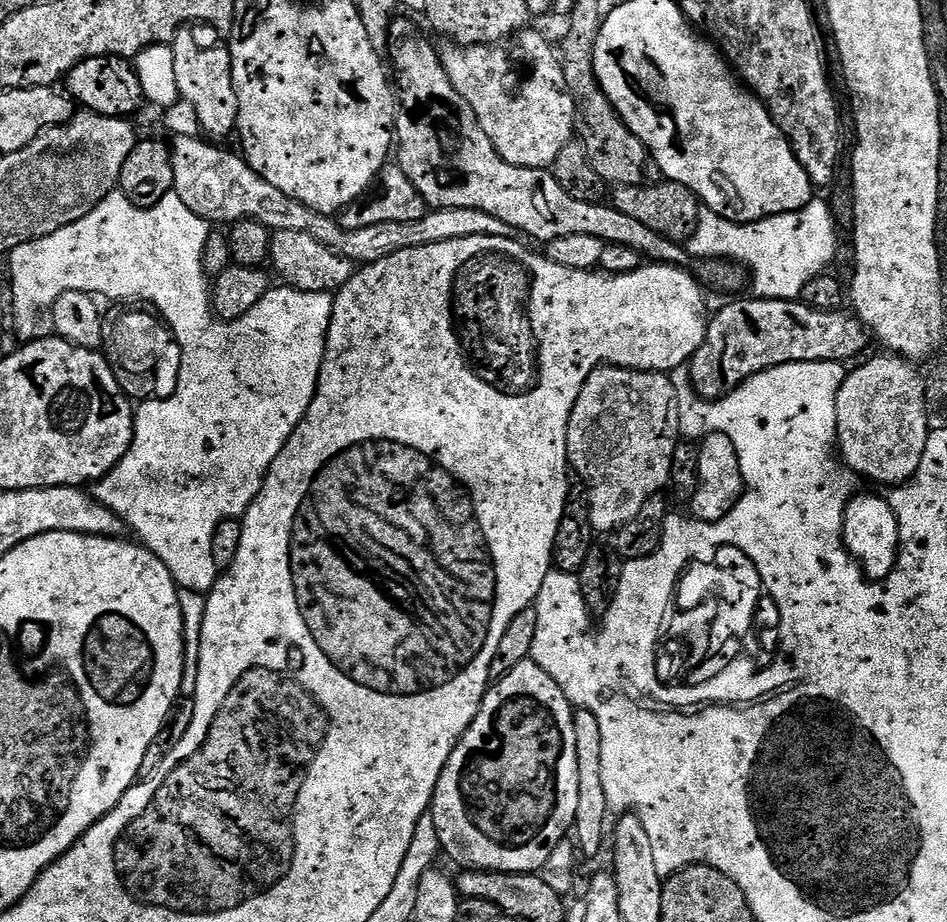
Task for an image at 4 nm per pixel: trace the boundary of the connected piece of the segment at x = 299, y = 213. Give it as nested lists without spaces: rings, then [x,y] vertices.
[[[177,136],[171,141],[170,151],[174,166],[174,191],[203,220],[216,226],[231,226],[239,220],[257,220],[272,232],[294,230],[297,234],[310,234],[310,238],[322,242],[322,246],[330,246],[330,250],[342,258],[350,258],[356,266],[382,262],[382,258],[390,258],[390,254],[398,254],[398,250],[450,242],[454,238],[513,238],[517,235],[514,226],[482,210],[465,208],[428,210],[418,222],[382,222],[379,226],[366,226],[363,230],[342,230],[339,219],[310,210],[310,206],[302,206],[302,202],[290,198],[290,194],[282,194],[282,190],[270,186],[266,178],[258,175],[243,155],[236,153],[235,156],[224,146],[217,146],[197,136]]]

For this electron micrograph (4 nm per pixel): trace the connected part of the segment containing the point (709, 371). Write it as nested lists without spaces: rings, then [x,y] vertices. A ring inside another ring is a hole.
[[[736,298],[733,304],[728,304],[720,313],[713,315],[708,322],[708,333],[702,342],[702,346],[697,350],[696,355],[690,361],[690,369],[692,368],[692,380],[690,380],[691,387],[695,388],[696,395],[702,400],[721,400],[723,396],[729,396],[735,388],[745,384],[748,377],[757,376],[759,372],[765,372],[771,368],[778,366],[786,366],[787,364],[805,364],[806,362],[826,362],[827,360],[835,360],[837,362],[849,362],[855,356],[863,357],[865,355],[864,347],[870,341],[870,333],[867,328],[860,322],[860,317],[848,310],[841,310],[839,312],[823,312],[817,308],[811,308],[809,304],[797,302],[795,300],[767,300],[763,298],[751,298],[752,300],[740,300],[744,298]]]

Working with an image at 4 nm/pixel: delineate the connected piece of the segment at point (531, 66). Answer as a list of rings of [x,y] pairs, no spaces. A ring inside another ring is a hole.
[[[525,30],[519,33],[520,60],[524,65],[519,68],[512,61],[507,47],[491,44],[457,44],[445,43],[445,48],[439,49],[440,61],[450,78],[454,82],[454,90],[470,102],[470,110],[478,118],[482,130],[486,130],[486,138],[494,142],[494,150],[506,162],[519,168],[551,169],[553,162],[562,154],[566,146],[577,135],[578,117],[576,115],[576,97],[568,87],[568,79],[564,77],[564,66],[561,57],[552,49],[552,44],[540,32]]]

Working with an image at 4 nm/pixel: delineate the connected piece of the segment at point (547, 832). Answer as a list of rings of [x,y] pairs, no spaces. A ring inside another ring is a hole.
[[[529,658],[523,660],[510,674],[495,681],[484,694],[478,714],[474,722],[464,731],[464,737],[456,743],[456,748],[450,754],[442,774],[438,778],[438,786],[432,795],[430,815],[434,818],[434,830],[438,830],[440,847],[445,857],[449,856],[464,870],[479,870],[481,872],[531,872],[539,873],[546,866],[546,858],[554,854],[554,850],[573,831],[578,810],[578,750],[574,750],[574,718],[572,703],[558,686],[554,676],[539,662]]]

